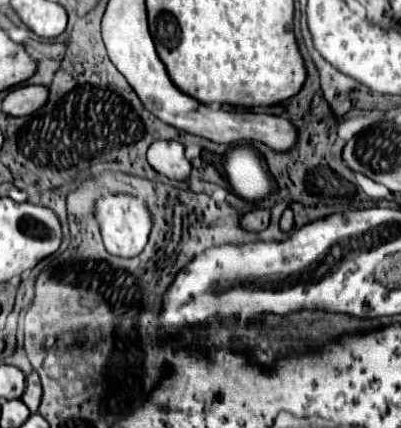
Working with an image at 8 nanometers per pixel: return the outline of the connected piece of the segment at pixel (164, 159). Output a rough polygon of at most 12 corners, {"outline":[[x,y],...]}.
{"outline":[[154,141],[148,163],[172,181],[192,169],[180,141]]}

